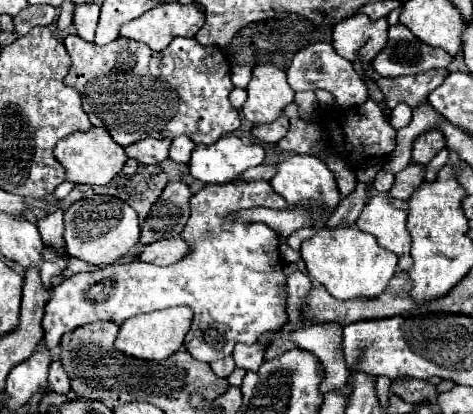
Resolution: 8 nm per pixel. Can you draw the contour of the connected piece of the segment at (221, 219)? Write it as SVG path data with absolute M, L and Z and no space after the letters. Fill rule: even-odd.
M235 180L233 184L209 184L201 192L197 192L191 198L191 216L181 232L181 238L191 246L191 252L171 264L171 266L153 266L145 262L129 262L129 264L109 264L105 268L99 268L95 272L83 272L73 274L71 278L65 278L59 286L51 290L51 300L45 306L43 316L43 330L47 348L55 348L65 332L73 332L79 326L85 326L95 320L111 320L115 324L123 324L127 318L163 310L169 306L191 306L195 312L193 324L191 324L191 340L185 344L191 356L195 356L201 362L215 362L221 358L231 356L233 346L237 342L243 344L255 344L259 336L265 332L277 332L285 324L285 272L283 272L283 258L279 256L279 234L271 230L267 224L261 222L245 222L245 220L233 220L231 216L239 210L247 208L287 208L289 204L271 188L269 180Z

